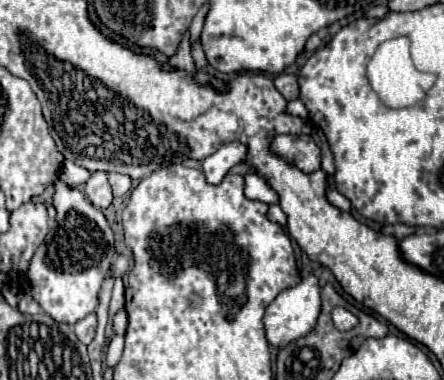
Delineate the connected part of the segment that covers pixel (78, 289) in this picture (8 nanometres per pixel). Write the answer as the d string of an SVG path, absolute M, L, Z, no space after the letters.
M57 181L53 205L57 209L55 225L51 225L43 245L39 245L29 263L25 293L29 293L57 323L73 325L97 307L101 283L115 259L115 239L105 215L95 209L77 187Z

